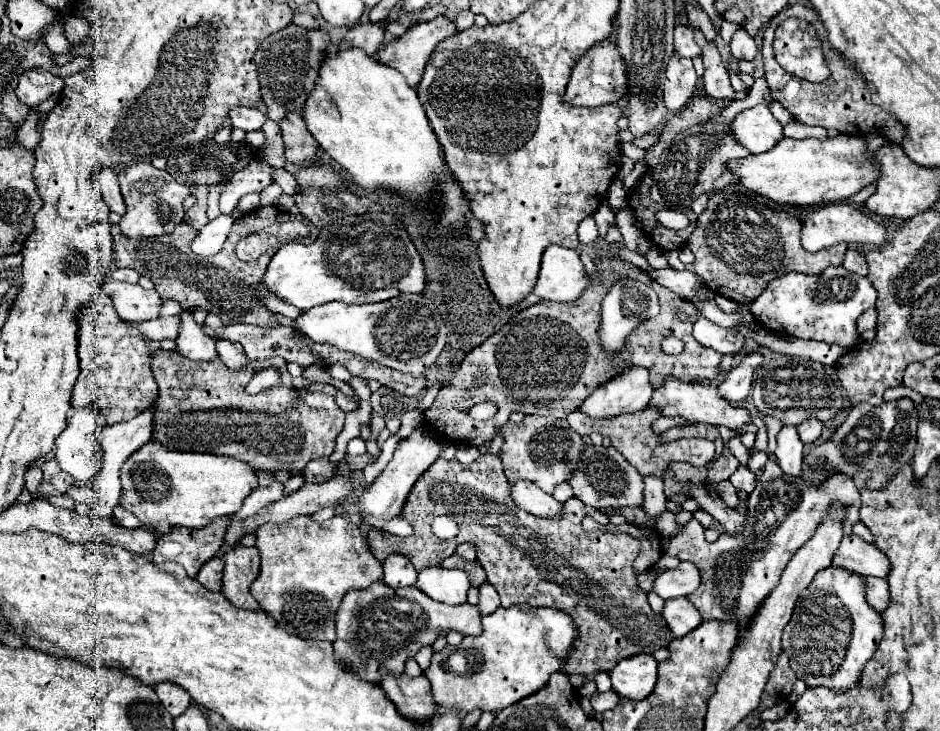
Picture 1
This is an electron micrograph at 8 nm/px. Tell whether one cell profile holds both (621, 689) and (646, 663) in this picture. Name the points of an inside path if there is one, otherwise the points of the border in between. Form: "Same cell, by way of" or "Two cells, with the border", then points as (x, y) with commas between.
Same cell, by way of (636, 675)

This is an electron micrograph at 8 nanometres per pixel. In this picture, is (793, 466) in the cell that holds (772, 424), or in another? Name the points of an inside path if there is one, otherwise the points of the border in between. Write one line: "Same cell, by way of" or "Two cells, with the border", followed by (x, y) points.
Two cells, with the border (772, 456), (775, 450), (777, 449), (777, 434), (779, 434), (781, 428), (783, 428), (784, 425)

